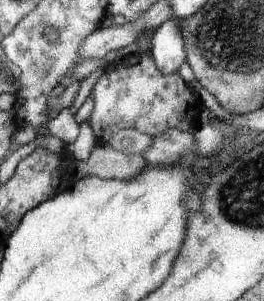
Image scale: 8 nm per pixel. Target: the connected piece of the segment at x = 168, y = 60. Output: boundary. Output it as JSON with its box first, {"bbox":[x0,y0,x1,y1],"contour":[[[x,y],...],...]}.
{"bbox":[151,17,186,74],"contour":[[[176,17],[159,26],[151,38],[151,55],[161,74],[175,74],[186,62],[181,22]]]}

